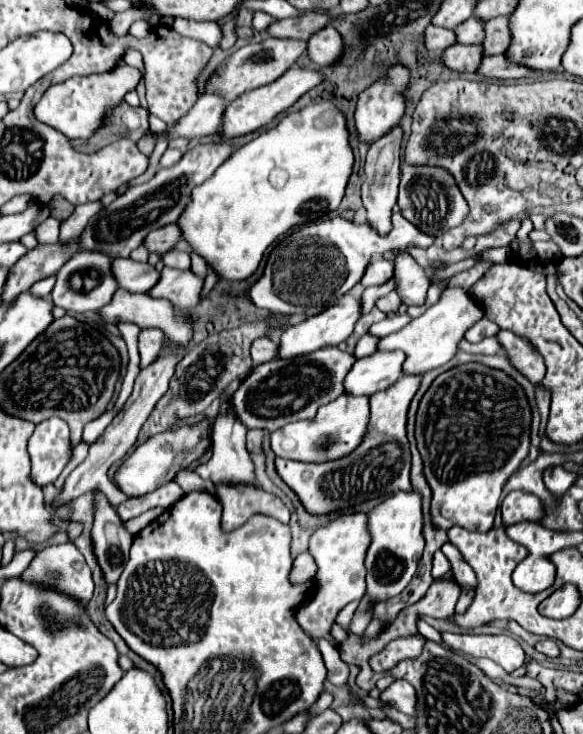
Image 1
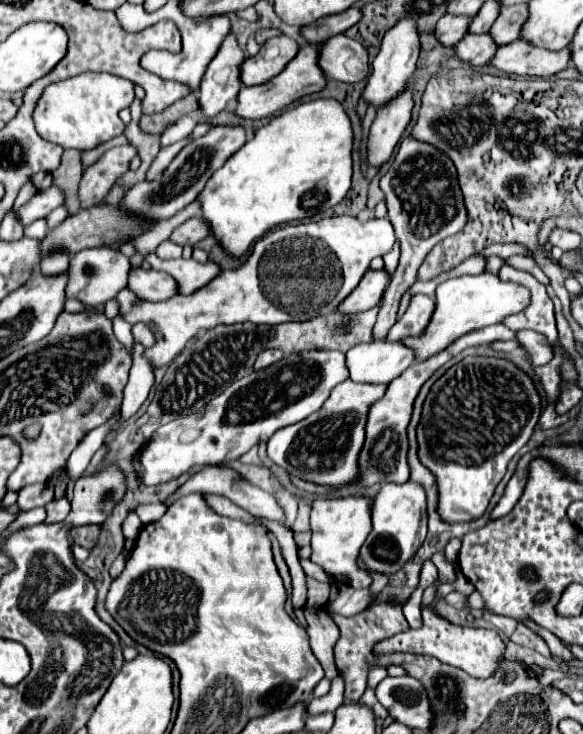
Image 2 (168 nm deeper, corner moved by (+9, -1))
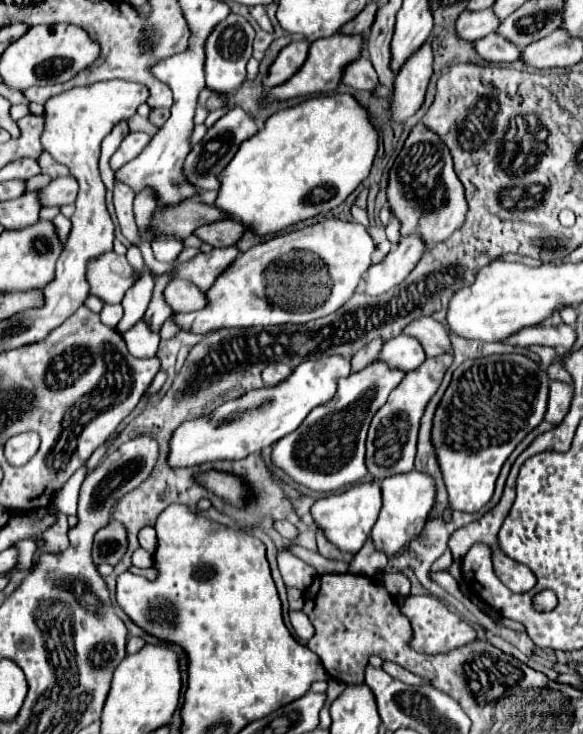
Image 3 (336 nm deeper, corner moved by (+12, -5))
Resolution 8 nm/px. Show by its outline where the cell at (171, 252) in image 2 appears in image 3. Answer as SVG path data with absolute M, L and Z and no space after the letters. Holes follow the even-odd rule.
M168 238L168 240L152 240L152 250L154 250L154 258L160 262L174 262L178 258L178 254L182 252L182 242L176 238Z

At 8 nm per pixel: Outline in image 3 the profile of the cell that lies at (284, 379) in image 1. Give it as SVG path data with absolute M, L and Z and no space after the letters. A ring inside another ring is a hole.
M324 356L318 360L304 360L292 370L286 382L276 386L256 388L238 398L226 400L214 412L180 424L170 436L168 466L190 468L216 460L242 460L248 454L272 446L286 434L294 432L304 418L320 404L332 400L336 380L350 374L350 360L340 356Z

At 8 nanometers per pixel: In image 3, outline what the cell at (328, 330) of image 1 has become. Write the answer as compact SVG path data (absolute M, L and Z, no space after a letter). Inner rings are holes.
M416 234L402 238L400 244L382 262L368 268L366 280L362 282L362 292L368 296L380 296L398 286L418 264L424 250L426 246Z

